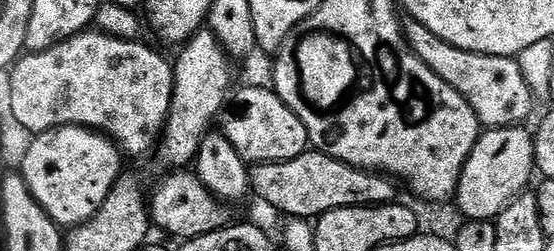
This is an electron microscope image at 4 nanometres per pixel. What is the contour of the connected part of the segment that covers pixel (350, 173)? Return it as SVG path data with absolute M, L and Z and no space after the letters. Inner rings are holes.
M308 149L306 154L284 162L261 162L250 167L251 194L259 197L267 206L280 210L291 220L317 220L325 212L353 206L386 206L394 203L396 183L382 172L372 172L361 166L351 166L318 150Z

